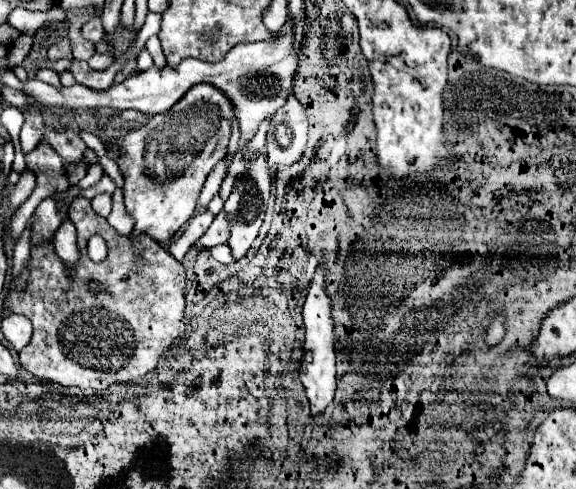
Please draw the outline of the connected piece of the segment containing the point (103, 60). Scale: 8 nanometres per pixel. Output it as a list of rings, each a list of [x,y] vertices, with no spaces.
[[[96,52],[96,54],[88,60],[90,68],[96,68],[96,70],[102,70],[102,68],[110,66],[110,62],[114,62],[114,58],[112,58],[110,54],[100,54],[100,52]]]

